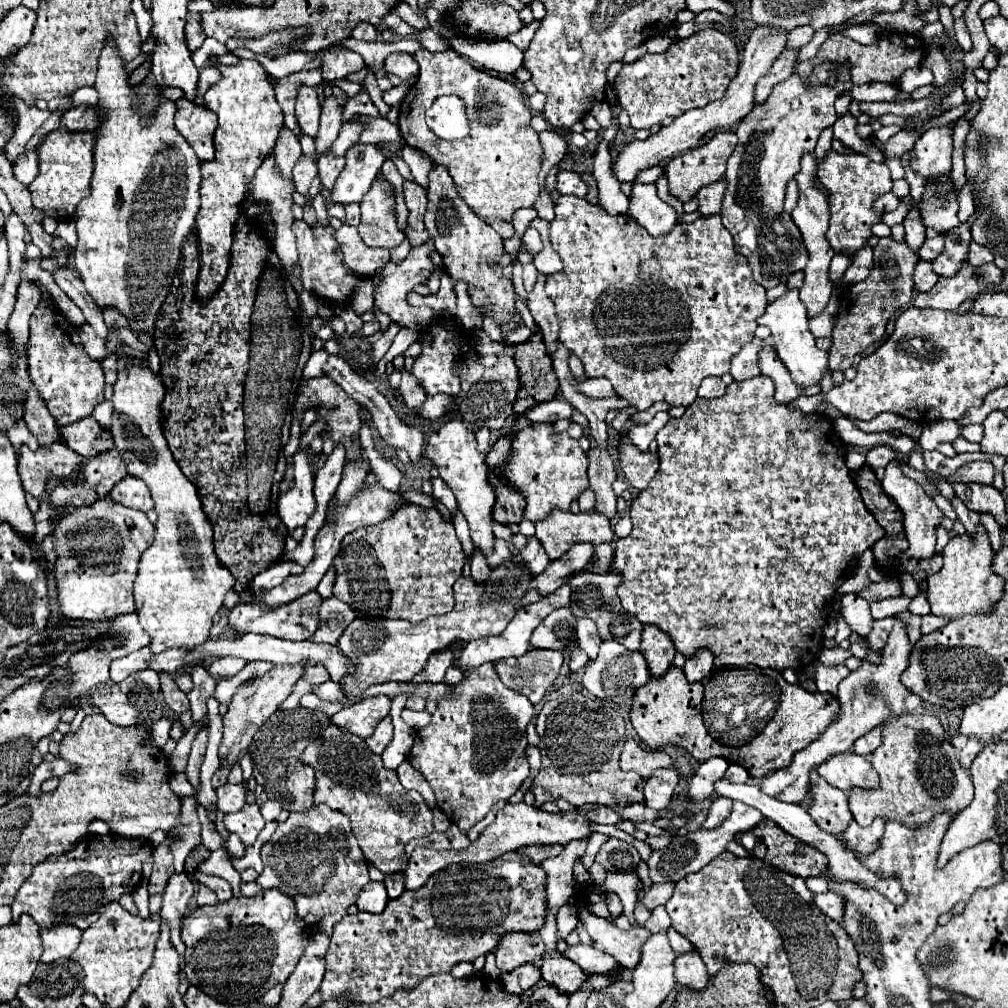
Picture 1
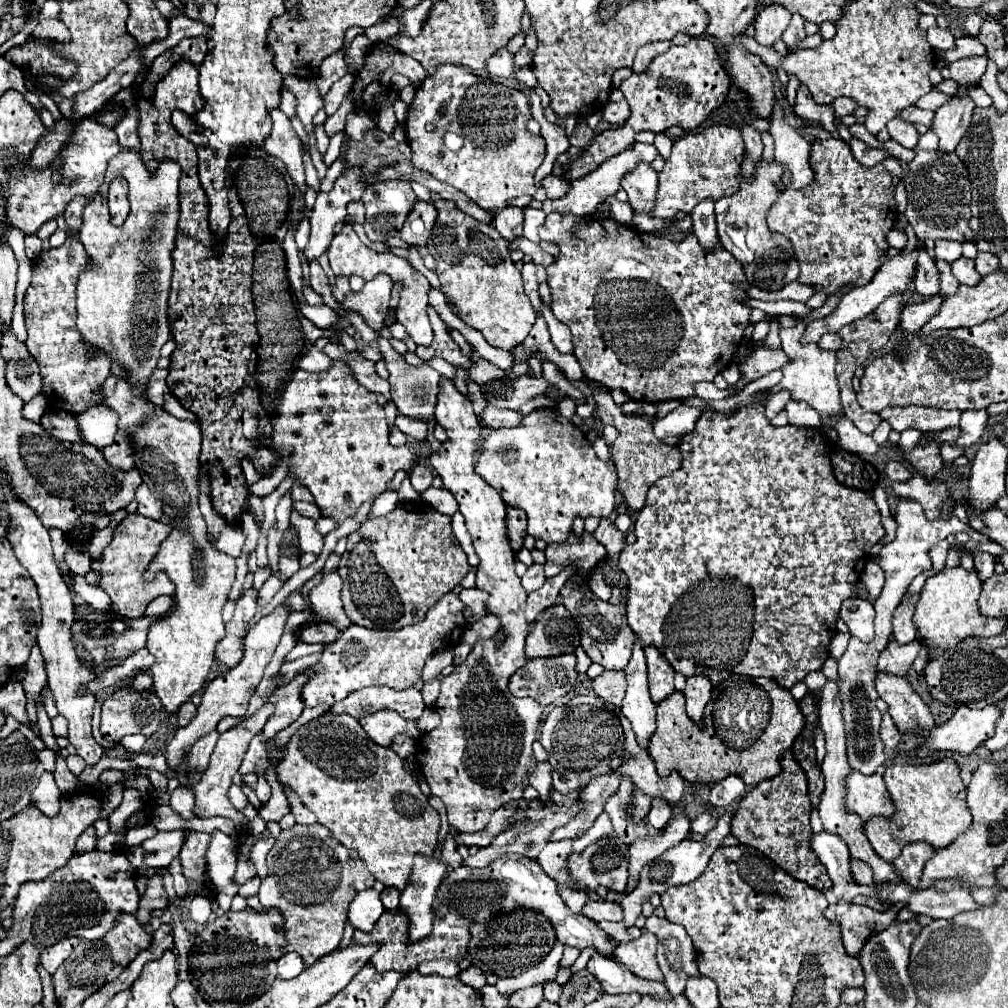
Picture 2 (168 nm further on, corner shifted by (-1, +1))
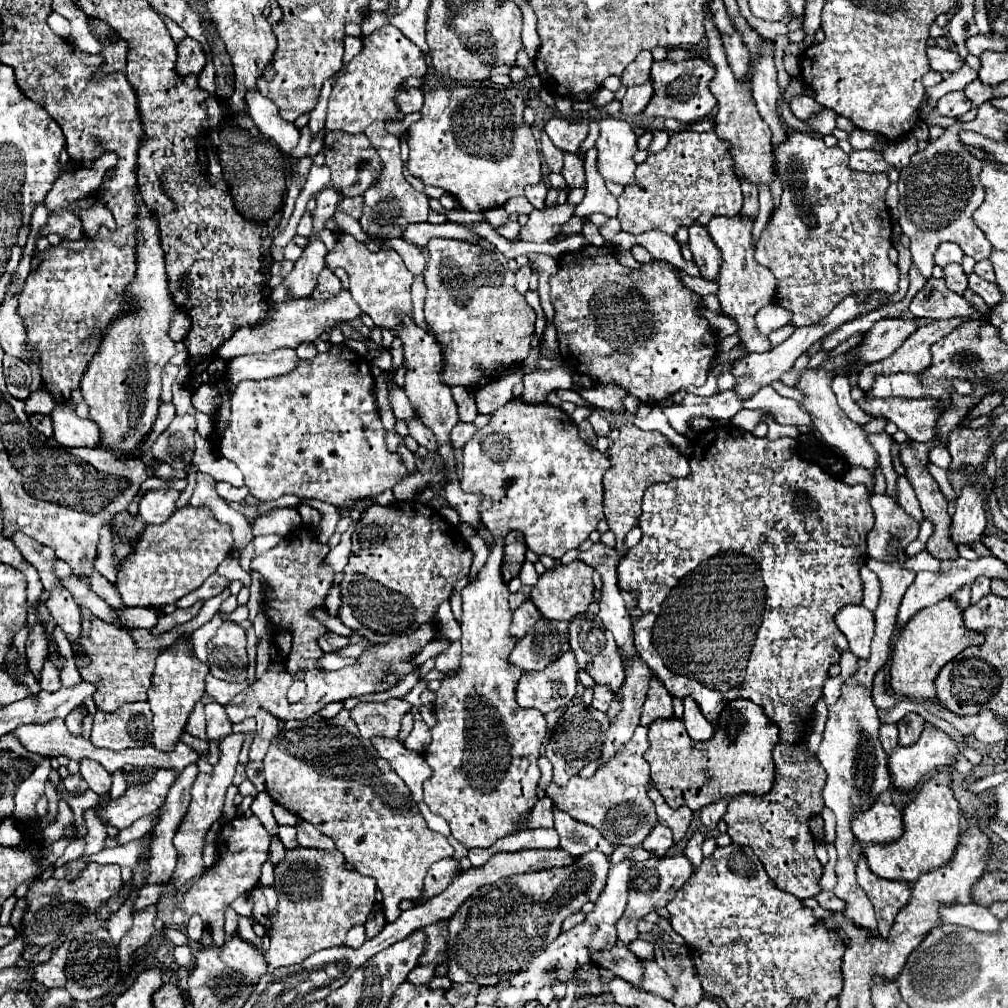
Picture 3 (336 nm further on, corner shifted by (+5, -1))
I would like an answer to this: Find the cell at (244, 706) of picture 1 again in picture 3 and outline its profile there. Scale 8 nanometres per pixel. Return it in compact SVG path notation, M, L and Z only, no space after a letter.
M229 734L227 738L221 740L219 748L221 748L221 758L215 766L215 772L213 774L199 774L193 788L191 788L191 794L193 794L193 800L191 800L191 806L175 834L175 848L177 848L177 854L179 854L179 860L177 860L177 868L173 872L173 886L175 890L179 892L189 880L201 876L207 868L203 864L203 844L205 844L205 836L207 836L207 830L213 826L213 822L219 820L221 812L223 812L223 802L225 802L225 794L227 794L227 788L231 786L231 780L233 780L233 774L235 774L235 766L237 766L237 756L239 756L239 750L241 750L241 744L245 740L245 734Z

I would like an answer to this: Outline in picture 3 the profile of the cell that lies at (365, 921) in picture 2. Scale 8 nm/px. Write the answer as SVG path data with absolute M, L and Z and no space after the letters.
M353 926L349 930L343 946L347 946L347 948L359 948L363 942L365 942L365 928L363 926Z

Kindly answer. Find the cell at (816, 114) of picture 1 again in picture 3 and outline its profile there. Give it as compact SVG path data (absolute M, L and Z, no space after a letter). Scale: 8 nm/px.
M741 214L729 218L729 216L715 216L709 226L707 232L711 236L711 240L717 244L717 248L721 250L723 256L723 264L721 264L721 272L719 272L719 304L721 304L721 312L723 316L731 318L737 324L737 336L739 336L739 346L751 354L751 352L765 352L771 350L771 342L767 336L763 336L757 326L755 326L755 314L759 308L767 306L773 300L775 294L775 276L771 274L771 270L759 266L753 258L753 246L751 246L751 228L753 222L749 218L743 218Z

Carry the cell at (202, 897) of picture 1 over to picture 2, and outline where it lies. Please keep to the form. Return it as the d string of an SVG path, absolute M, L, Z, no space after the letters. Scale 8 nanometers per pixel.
M193 896L191 900L191 908L189 908L189 916L197 922L197 924L205 924L207 920L211 920L213 908L211 908L211 900L207 896Z

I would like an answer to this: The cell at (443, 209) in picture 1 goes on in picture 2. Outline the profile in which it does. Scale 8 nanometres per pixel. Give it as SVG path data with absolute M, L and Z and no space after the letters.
M441 198L435 208L439 214L425 250L437 260L441 292L459 308L461 320L479 330L491 346L513 350L527 338L535 310L523 292L521 272L509 256L507 240L491 224L463 214L451 200Z

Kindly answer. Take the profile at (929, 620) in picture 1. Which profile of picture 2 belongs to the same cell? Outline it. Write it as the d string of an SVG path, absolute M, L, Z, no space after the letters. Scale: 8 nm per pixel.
M889 640L889 644L885 646L885 650L879 656L877 670L905 676L907 668L913 664L919 652L921 652L921 640L913 640L911 644L905 644L905 646L897 644L895 640Z

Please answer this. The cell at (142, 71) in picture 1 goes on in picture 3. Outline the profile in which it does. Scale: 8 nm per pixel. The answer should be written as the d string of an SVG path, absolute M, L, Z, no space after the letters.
M185 38L183 42L179 42L177 46L179 56L177 56L177 72L181 76L187 74L201 74L203 66L205 66L205 54L199 42L195 42L193 38Z

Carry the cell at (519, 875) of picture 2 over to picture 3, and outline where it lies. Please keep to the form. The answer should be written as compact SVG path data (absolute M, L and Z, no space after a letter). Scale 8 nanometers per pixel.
M615 946L613 950L605 950L595 954L595 960L599 962L601 968L611 970L615 976L623 978L625 982L639 986L643 980L643 966L641 960L625 946Z

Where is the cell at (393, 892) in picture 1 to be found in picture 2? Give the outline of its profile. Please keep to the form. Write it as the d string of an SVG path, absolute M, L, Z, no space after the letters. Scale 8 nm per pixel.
M385 888L383 892L381 892L381 902L383 902L383 906L387 908L387 910L395 910L397 906L399 906L399 896L401 896L401 892L397 890L397 888Z

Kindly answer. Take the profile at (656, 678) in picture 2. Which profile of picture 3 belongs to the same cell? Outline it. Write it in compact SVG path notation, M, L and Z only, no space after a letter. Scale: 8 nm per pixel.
M653 678L649 694L647 694L647 700L643 704L643 712L641 712L641 722L639 724L651 726L655 720L663 720L663 718L671 718L671 716L673 716L671 696L663 688L663 684L657 678Z

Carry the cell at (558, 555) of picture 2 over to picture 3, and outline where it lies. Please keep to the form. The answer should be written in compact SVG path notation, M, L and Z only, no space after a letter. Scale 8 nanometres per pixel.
M575 560L567 566L557 564L555 570L547 570L543 576L539 576L537 586L531 592L531 600L547 620L561 620L571 622L575 616L587 612L589 604L593 602L593 580L591 580L593 568L585 566L583 562Z

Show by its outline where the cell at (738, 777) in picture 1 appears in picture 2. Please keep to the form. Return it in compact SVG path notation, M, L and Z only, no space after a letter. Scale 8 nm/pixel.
M727 776L725 780L721 780L721 782L715 784L715 788L711 790L709 802L713 806L725 808L725 806L733 804L737 798L741 798L747 790L749 790L749 786L739 776Z

